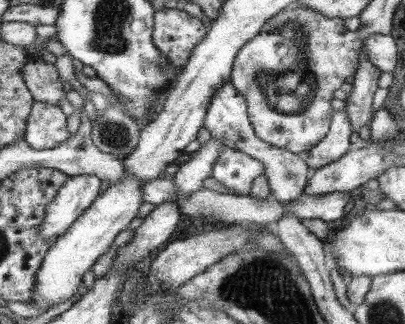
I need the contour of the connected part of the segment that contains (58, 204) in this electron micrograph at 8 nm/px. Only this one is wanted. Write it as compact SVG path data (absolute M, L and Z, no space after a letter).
M95 175L70 177L45 209L42 238L62 236L100 196L100 184Z

